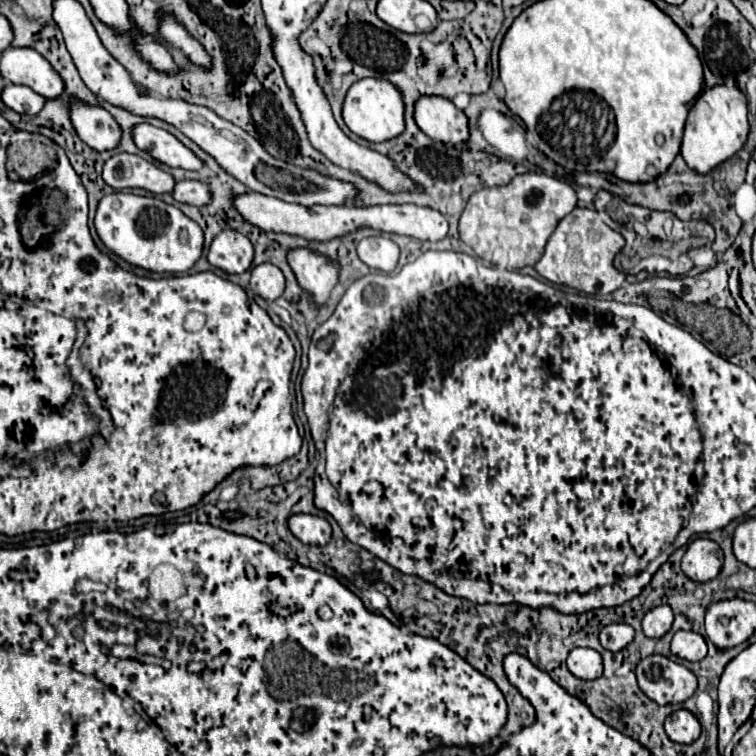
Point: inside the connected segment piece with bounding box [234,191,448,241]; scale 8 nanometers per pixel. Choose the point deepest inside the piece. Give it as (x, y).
(317, 222)

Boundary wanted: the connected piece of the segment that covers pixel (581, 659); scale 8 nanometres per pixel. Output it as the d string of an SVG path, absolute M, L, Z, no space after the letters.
M576 647L568 655L568 669L578 679L596 679L602 675L602 657L598 651L588 647Z

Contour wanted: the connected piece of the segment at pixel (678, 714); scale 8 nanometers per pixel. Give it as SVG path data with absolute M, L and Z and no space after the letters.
M678 709L666 717L666 733L676 743L692 743L700 737L700 723L688 709Z

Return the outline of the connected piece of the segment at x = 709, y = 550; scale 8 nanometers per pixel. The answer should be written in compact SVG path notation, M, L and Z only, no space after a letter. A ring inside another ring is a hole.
M698 537L694 539L684 557L682 557L682 571L698 583L710 581L718 575L720 567L722 567L722 549L718 543L714 543L712 539L704 539Z

